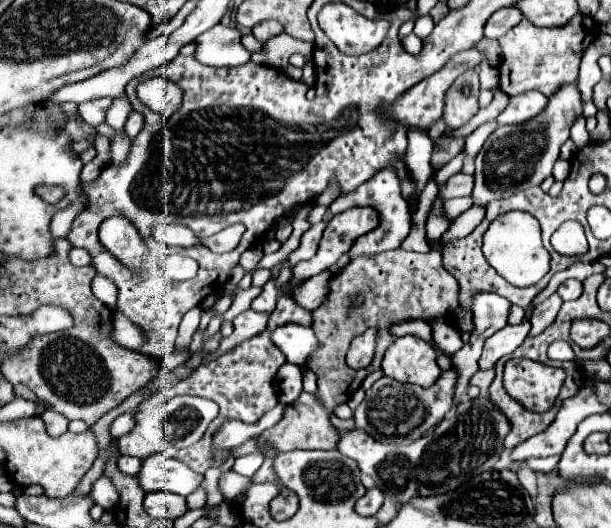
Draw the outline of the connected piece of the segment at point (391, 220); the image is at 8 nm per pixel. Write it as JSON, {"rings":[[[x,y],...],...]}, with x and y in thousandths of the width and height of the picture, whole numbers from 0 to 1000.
{"rings":[[[633,313],[633,320],[624,320],[620,328],[614,328],[614,335],[607,335],[607,343],[601,343],[601,350],[588,350],[588,358],[578,358],[574,366],[555,369],[538,388],[538,400],[568,400],[568,396],[597,392],[597,388],[614,392],[620,400],[624,422],[607,441],[583,453],[570,477],[573,491],[594,487],[594,483],[610,487],[614,479],[630,479],[630,475],[640,475],[640,472],[653,472],[660,453],[673,438],[673,407],[669,407],[669,396],[666,396],[666,381],[653,366],[653,335],[646,335],[646,313]]]}

